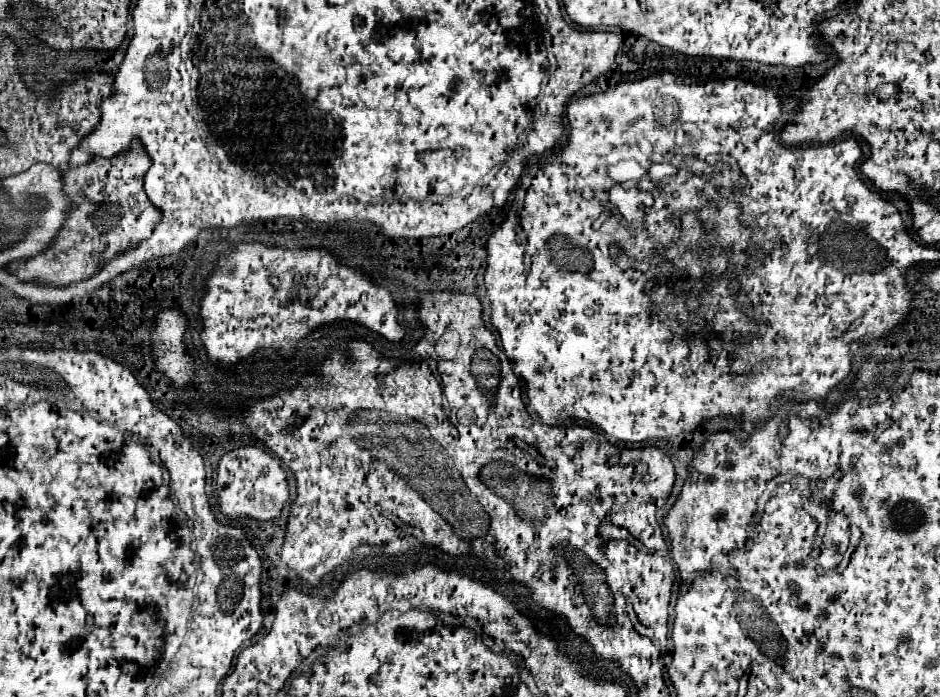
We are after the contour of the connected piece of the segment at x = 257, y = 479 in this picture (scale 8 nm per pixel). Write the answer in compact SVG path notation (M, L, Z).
M239 447L235 451L229 451L223 455L219 463L219 475L217 475L217 491L219 491L219 503L221 511L225 515L249 515L257 521L269 521L281 515L281 509L289 501L289 487L287 487L287 475L281 467L281 461L267 453L261 447Z

